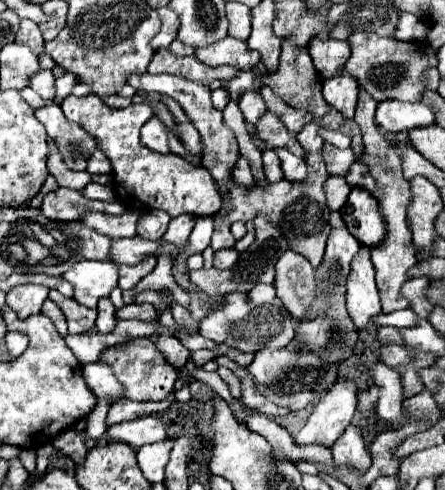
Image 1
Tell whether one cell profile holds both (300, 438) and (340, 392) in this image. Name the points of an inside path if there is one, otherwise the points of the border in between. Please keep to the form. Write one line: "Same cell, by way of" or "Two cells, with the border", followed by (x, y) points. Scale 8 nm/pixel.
Same cell, by way of (322, 418)

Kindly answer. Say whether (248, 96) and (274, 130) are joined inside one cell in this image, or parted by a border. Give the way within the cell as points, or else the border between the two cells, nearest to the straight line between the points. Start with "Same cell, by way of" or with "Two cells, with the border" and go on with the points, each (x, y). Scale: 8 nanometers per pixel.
Two cells, with the border (257, 127), (259, 121), (262, 120), (263, 115), (268, 110)

